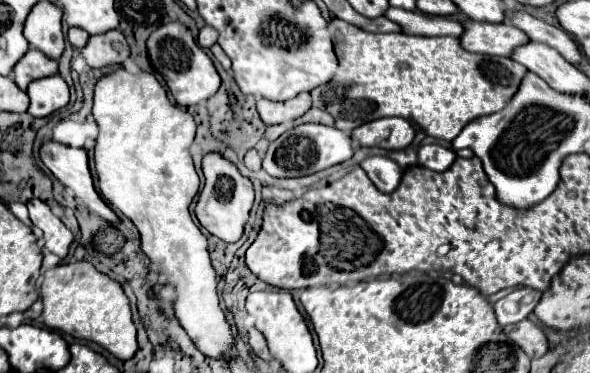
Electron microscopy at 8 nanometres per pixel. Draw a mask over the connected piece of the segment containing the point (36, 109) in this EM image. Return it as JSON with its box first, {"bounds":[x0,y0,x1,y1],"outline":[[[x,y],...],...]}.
{"bounds":[26,74,70,118],"outline":[[[58,74],[32,82],[26,92],[30,96],[28,114],[32,114],[34,118],[46,118],[52,112],[68,106],[70,100],[68,84]]]}

